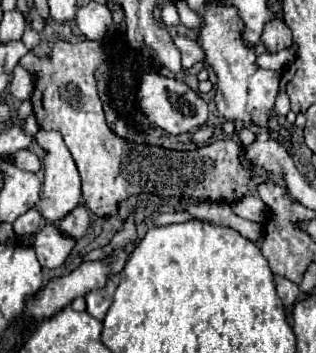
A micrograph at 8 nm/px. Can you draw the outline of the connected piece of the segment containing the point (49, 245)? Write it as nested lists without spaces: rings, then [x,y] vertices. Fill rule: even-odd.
[[[48,223],[40,233],[36,233],[36,243],[34,243],[36,257],[38,257],[40,265],[46,269],[60,267],[66,261],[72,247],[74,247],[74,241],[66,239],[58,231],[56,225]]]

